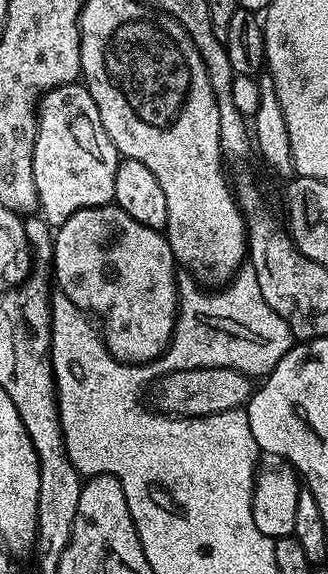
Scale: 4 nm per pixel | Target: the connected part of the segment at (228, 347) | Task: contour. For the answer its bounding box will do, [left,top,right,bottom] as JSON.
[159,265,294,375]

